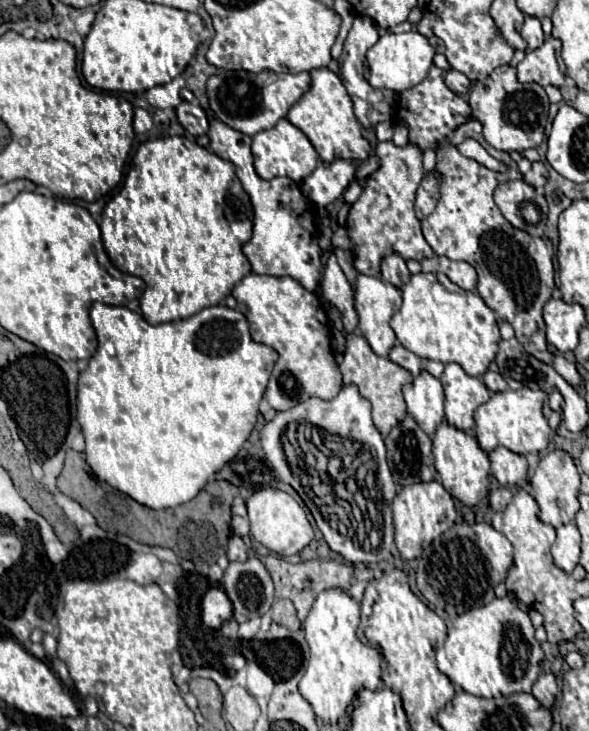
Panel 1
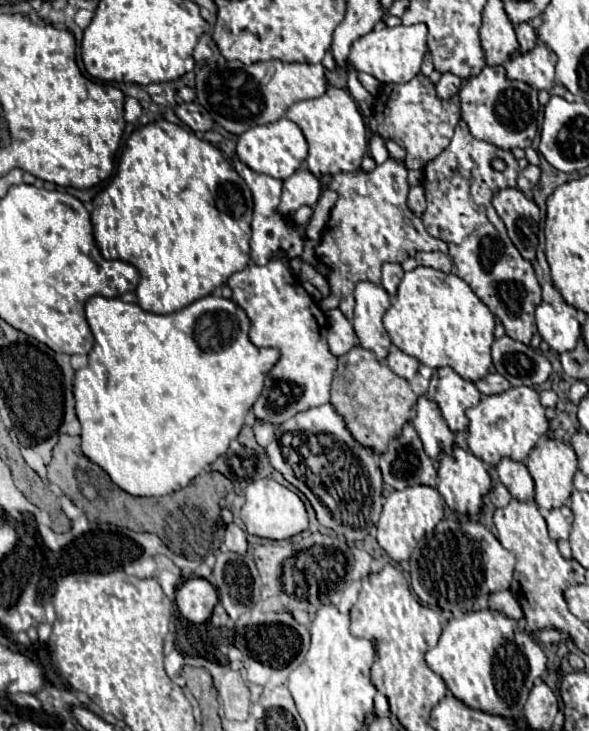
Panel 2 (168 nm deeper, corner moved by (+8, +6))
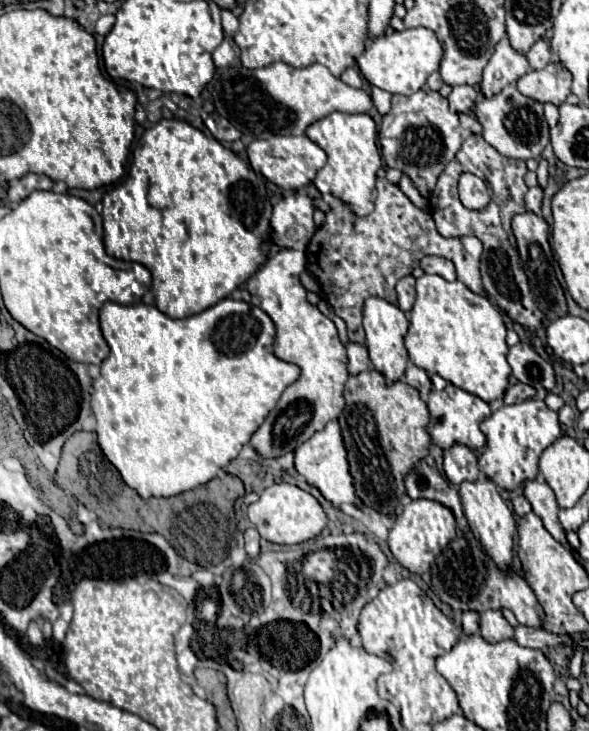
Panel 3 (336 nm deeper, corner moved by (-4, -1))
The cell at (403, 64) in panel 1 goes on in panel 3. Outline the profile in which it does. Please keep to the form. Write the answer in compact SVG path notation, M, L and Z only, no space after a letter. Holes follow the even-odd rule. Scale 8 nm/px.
M419 26L419 28L401 30L401 32L395 30L391 34L377 38L359 56L357 64L369 84L373 84L381 90L387 90L391 94L413 94L423 88L423 84L427 82L427 76L431 72L439 70L441 56L443 56L443 46L439 44L433 30Z

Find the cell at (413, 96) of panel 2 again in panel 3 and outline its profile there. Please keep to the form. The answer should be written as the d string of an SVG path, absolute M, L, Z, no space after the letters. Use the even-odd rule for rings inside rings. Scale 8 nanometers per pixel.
M423 86L411 96L393 96L391 112L383 118L379 130L379 142L387 166L407 174L421 196L429 196L443 168L455 158L457 150L471 134L481 134L481 124L467 114L451 114L447 98Z

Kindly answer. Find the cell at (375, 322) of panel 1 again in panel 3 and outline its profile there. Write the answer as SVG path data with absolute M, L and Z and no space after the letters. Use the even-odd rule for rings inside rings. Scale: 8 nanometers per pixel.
M369 298L363 308L363 328L367 334L367 350L369 350L369 358L373 362L373 368L377 372L381 372L385 376L385 384L391 386L393 382L403 378L405 368L407 368L409 356L407 356L403 338L407 334L409 320L395 304L381 300L381 298Z

